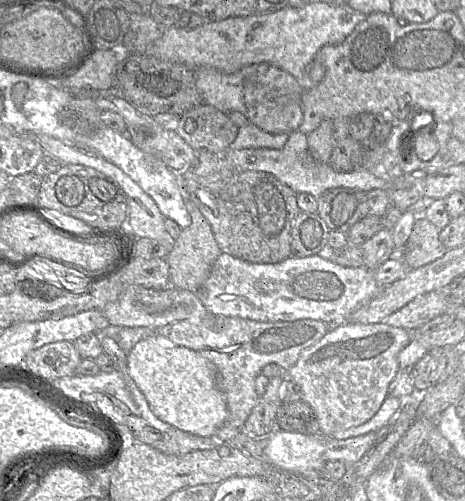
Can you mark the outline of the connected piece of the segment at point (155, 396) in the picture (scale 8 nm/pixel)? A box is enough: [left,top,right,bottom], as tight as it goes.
[127,335,228,437]

